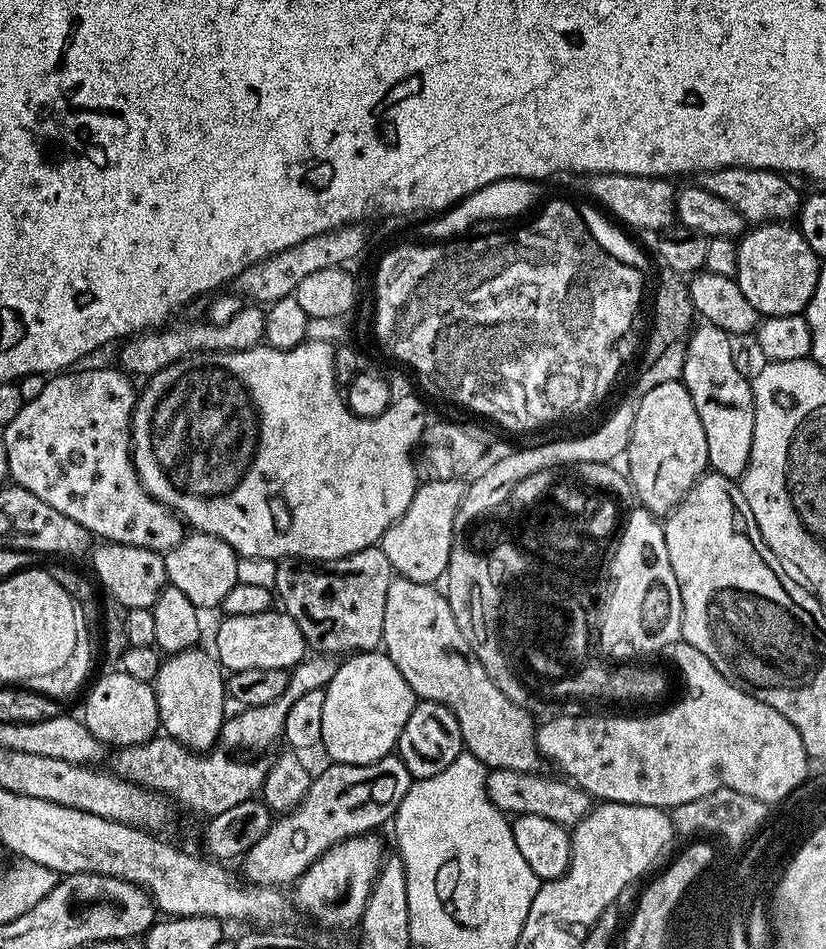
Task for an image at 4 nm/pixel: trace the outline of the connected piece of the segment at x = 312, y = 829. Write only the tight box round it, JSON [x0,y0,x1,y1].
[242,754,413,886]

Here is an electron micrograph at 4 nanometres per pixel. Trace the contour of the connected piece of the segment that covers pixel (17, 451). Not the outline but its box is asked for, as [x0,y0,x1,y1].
[2,366,186,554]

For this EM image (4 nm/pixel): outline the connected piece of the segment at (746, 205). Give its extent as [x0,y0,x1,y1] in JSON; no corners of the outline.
[702,168,802,225]

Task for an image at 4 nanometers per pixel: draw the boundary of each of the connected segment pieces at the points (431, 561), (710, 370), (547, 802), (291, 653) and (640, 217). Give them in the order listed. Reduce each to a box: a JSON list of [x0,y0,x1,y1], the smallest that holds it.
[[378,478,465,585],[682,323,756,478],[486,766,594,826],[214,610,306,672],[587,172,677,234]]

